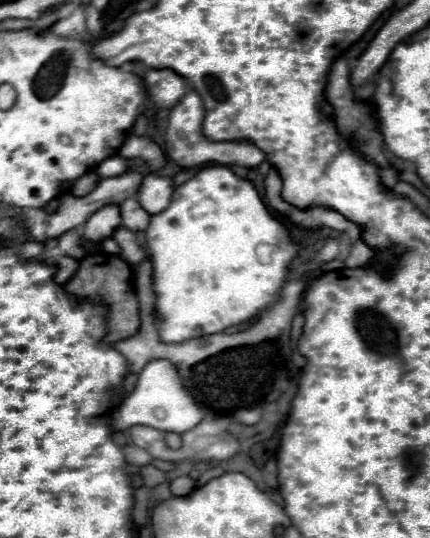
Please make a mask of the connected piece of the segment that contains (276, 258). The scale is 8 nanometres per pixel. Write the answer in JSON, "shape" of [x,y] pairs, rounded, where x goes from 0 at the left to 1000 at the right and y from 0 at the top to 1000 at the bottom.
{"shape":[[[526,307],[470,310],[442,336],[409,348],[395,381],[349,407],[335,463],[358,496],[358,589],[377,638],[423,638],[512,619],[628,571],[647,559],[670,493],[698,467],[660,414],[619,388],[595,348]]]}

